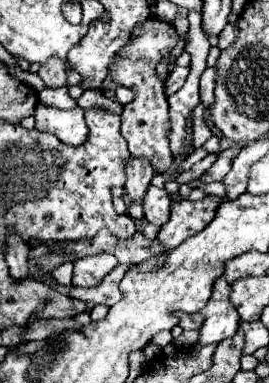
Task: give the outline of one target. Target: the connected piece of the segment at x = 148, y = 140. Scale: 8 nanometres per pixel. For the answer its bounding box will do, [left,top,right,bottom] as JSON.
[110,17,178,175]

